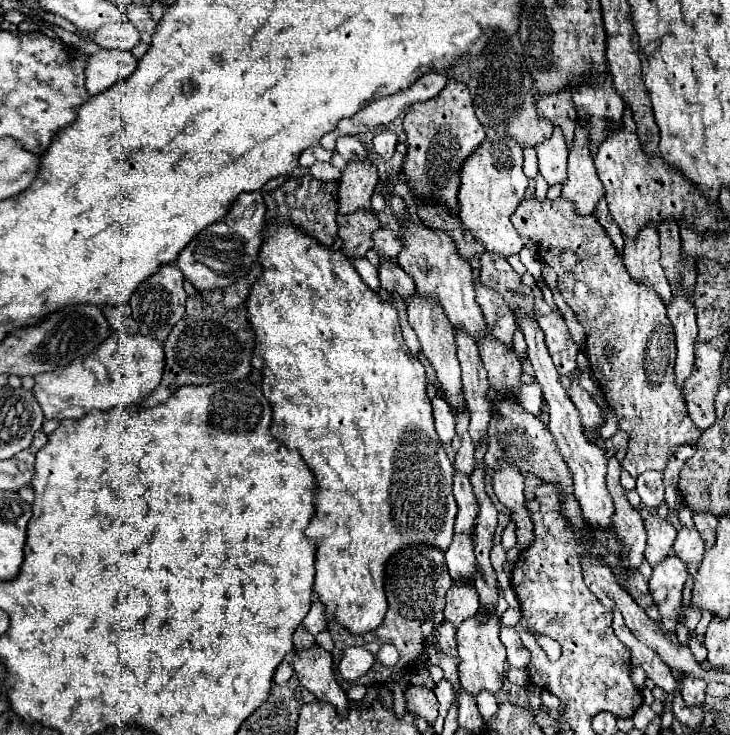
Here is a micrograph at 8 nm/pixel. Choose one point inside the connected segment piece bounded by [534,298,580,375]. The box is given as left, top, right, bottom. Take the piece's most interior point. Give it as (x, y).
(563, 350)

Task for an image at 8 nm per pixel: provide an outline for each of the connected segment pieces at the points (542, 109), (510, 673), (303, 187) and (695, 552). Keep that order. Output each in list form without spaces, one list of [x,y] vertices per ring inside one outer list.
[[[566,89],[558,95],[536,97],[536,109],[538,109],[538,117],[550,119],[554,127],[562,129],[566,145],[570,147],[574,143],[574,129],[576,129],[576,111],[570,99],[570,91]]]
[[[510,667],[506,673],[506,677],[511,683],[521,687],[525,687],[530,684],[530,679],[526,669]]]
[[[310,175],[290,177],[278,189],[264,195],[264,201],[266,201],[266,207],[268,207],[266,221],[272,223],[274,219],[284,217],[294,227],[298,227],[300,231],[304,231],[306,235],[316,239],[318,243],[322,243],[326,247],[332,247],[334,241],[336,241],[336,233],[338,233],[338,223],[336,223],[338,187],[340,187],[338,181],[318,181]]]
[[[682,527],[678,531],[676,543],[674,543],[674,553],[686,565],[700,567],[700,561],[702,561],[702,555],[704,555],[704,541],[700,539],[700,535],[694,527]]]

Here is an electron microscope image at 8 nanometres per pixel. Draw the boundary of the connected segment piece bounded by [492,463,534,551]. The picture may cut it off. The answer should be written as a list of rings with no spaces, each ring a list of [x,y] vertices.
[[[504,463],[502,469],[492,475],[492,491],[496,499],[506,505],[512,513],[512,521],[516,525],[516,543],[520,551],[528,549],[534,541],[534,523],[526,507],[524,489],[524,479],[516,467]]]

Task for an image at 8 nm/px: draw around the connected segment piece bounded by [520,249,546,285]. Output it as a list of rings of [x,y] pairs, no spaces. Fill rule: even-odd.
[[[522,249],[522,251],[520,251],[520,259],[522,259],[524,267],[528,269],[528,273],[532,273],[532,277],[534,277],[536,281],[540,281],[542,285],[546,285],[544,275],[542,275],[542,261],[538,259],[536,251],[532,251],[532,249]]]

